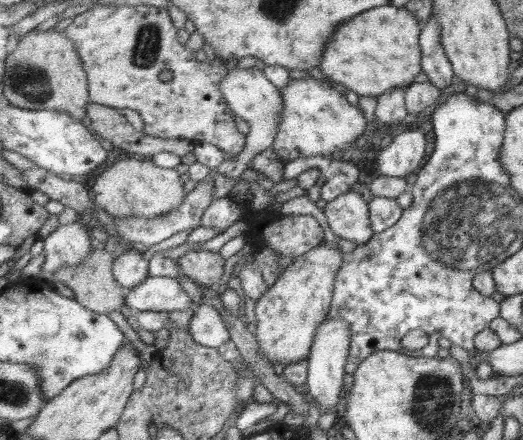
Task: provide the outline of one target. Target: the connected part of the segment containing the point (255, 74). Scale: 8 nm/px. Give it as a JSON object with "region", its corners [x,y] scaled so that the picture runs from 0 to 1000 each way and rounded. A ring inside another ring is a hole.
{"region":[[[488,150],[447,152],[432,161],[421,195],[434,241],[447,250],[449,264],[457,264],[476,286],[470,334],[465,336],[463,348],[455,348],[447,359],[423,366],[415,380],[415,393],[430,398],[434,407],[451,409],[463,391],[468,391],[491,348],[512,341],[524,327],[539,273],[539,216],[533,200],[507,175],[499,157]]]}

